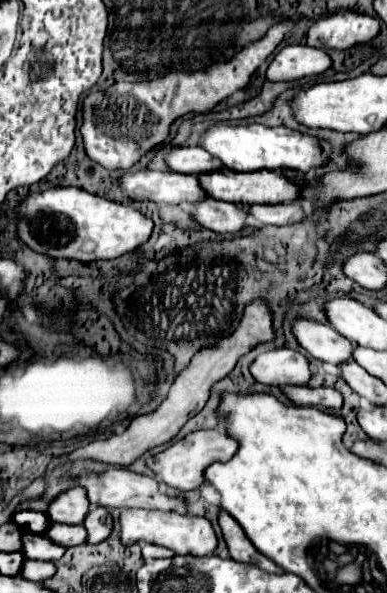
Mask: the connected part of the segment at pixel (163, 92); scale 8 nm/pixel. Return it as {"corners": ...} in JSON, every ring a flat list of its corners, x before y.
{"corners":[[281,23,281,25,273,25,265,39,247,45,241,53,237,53,229,63,219,63,217,67,209,67,207,71,195,71,195,73,171,73,165,75,157,81,149,81,149,83,115,83,113,87,109,87,107,91,91,91,85,101,83,101,83,125,81,125,81,137,83,137,83,145,85,145,85,153,99,163,105,169,129,169,133,163,139,161,139,157,155,147,161,145,167,135,169,135,169,125,187,113,207,113,211,111,219,101,223,101,225,97,229,97,233,91,245,87,249,83,249,77,253,75,253,71,261,65,261,61,271,55,275,51,275,47,281,43,285,31,289,29,289,23]]}

